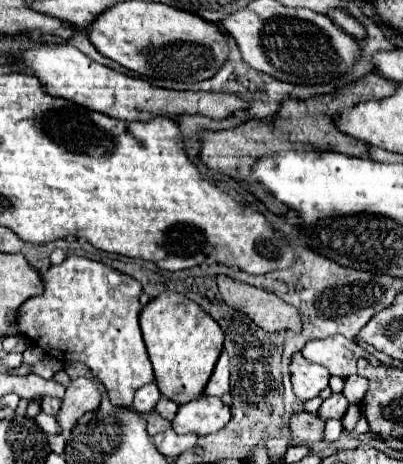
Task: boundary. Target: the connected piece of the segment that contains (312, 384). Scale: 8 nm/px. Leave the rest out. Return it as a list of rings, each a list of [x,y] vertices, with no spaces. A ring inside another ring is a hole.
[[[300,352],[292,356],[290,374],[292,374],[292,390],[300,402],[316,398],[320,390],[328,386],[328,378],[330,378],[326,368],[320,368],[318,364],[304,360]]]

